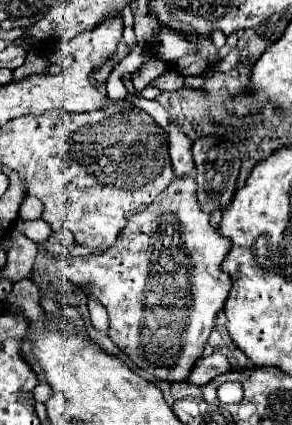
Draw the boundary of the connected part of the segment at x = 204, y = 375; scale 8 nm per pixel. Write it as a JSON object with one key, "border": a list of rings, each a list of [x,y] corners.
{"border":[[[213,351],[211,355],[197,359],[195,367],[191,369],[191,373],[187,377],[187,383],[189,385],[195,385],[195,387],[203,387],[213,377],[223,375],[227,371],[231,371],[231,365],[229,365],[227,357],[223,353],[219,353],[219,351]]]}

